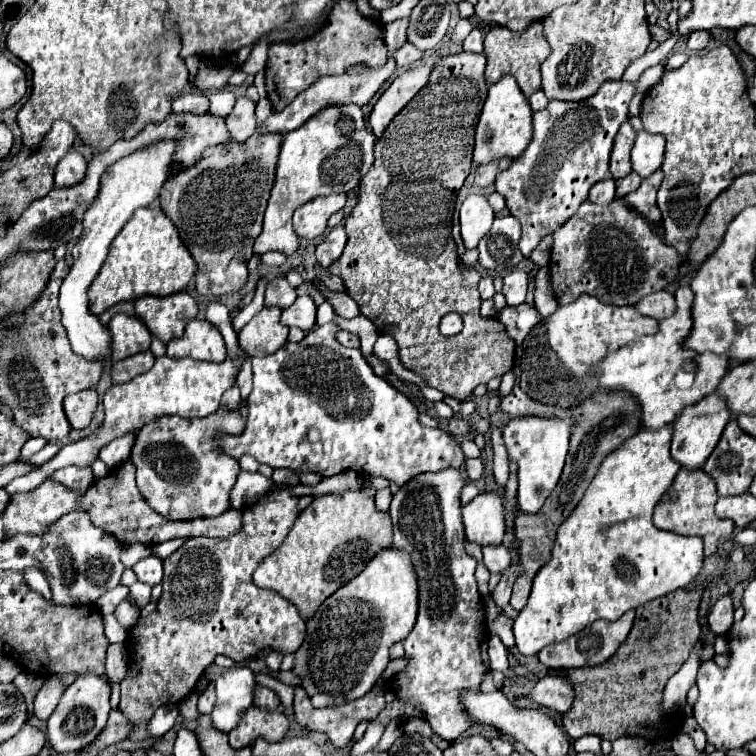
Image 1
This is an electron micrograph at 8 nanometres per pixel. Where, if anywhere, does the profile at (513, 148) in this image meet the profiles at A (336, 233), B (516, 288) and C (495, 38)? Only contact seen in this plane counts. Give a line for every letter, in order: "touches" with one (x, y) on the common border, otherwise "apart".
A: apart
B: apart
C: touches (515, 80)

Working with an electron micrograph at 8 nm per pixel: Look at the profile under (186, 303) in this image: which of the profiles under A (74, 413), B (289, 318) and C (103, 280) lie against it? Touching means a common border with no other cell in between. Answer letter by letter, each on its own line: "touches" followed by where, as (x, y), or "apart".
A: apart
B: apart
C: touches (157, 295)

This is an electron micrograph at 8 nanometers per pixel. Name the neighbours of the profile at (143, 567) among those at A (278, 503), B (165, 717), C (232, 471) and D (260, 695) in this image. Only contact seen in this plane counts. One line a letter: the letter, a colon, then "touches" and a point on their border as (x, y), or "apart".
A: touches (162, 571)
B: apart
C: apart
D: apart

